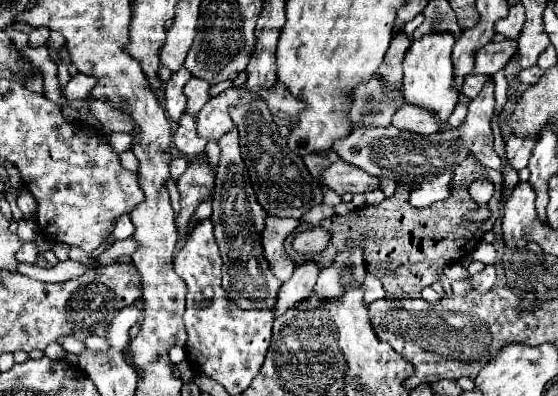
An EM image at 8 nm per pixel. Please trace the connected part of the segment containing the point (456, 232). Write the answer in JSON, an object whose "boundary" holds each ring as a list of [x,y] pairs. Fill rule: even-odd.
{"boundary":[[[467,157],[453,175],[453,197],[447,197],[445,201],[437,201],[425,209],[413,209],[409,205],[409,189],[407,185],[397,185],[395,195],[391,199],[385,199],[383,203],[371,207],[371,205],[363,205],[361,209],[355,209],[347,215],[335,215],[329,217],[325,221],[321,221],[319,225],[331,231],[331,241],[329,247],[319,253],[319,255],[297,255],[293,253],[293,261],[295,267],[303,265],[305,261],[313,261],[317,263],[319,269],[325,269],[329,265],[333,265],[335,255],[353,247],[353,245],[361,245],[363,249],[363,259],[365,259],[365,269],[369,273],[373,273],[375,277],[381,279],[387,297],[389,299],[407,299],[407,297],[419,297],[419,293],[423,291],[423,287],[433,285],[443,267],[447,263],[453,263],[461,257],[465,257],[465,253],[469,253],[469,249],[473,249],[477,245],[477,241],[481,241],[483,233],[495,227],[495,221],[501,215],[499,209],[499,201],[501,201],[501,175],[497,171],[485,169],[481,165],[477,165],[475,157]],[[479,179],[489,179],[495,185],[495,193],[491,197],[491,201],[487,203],[487,207],[493,211],[493,217],[485,223],[463,223],[463,215],[467,211],[475,211],[479,205],[469,197],[469,185],[479,181]],[[387,271],[393,273],[393,279],[387,279]]]}

